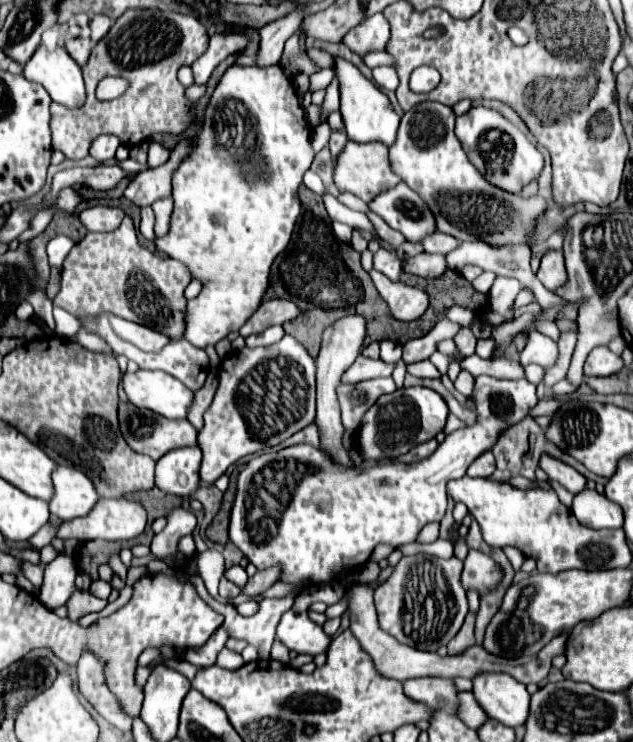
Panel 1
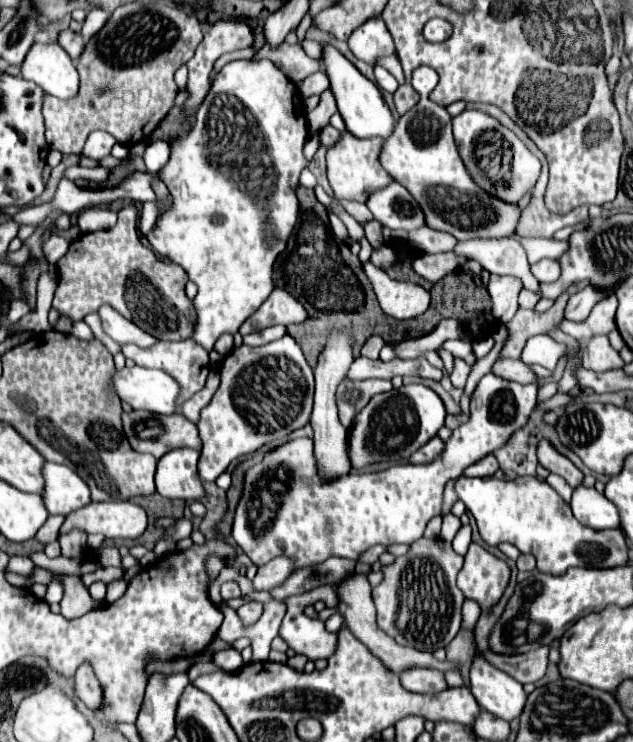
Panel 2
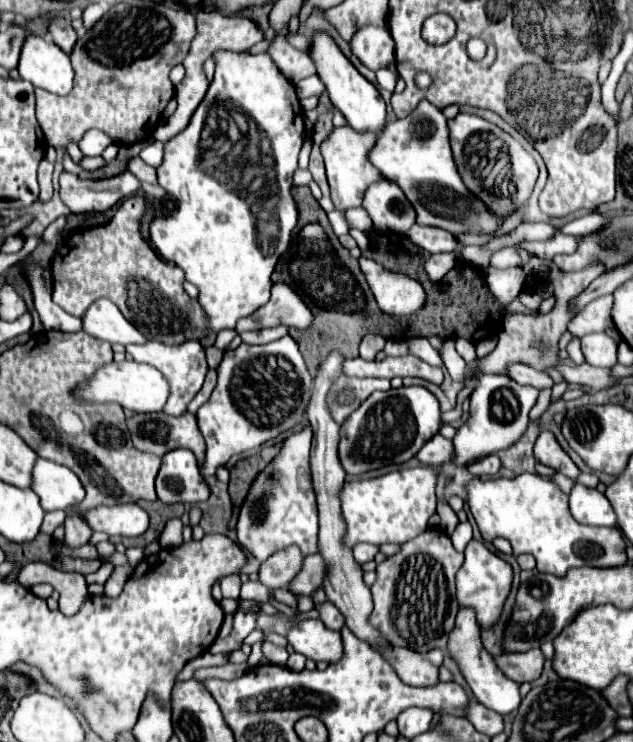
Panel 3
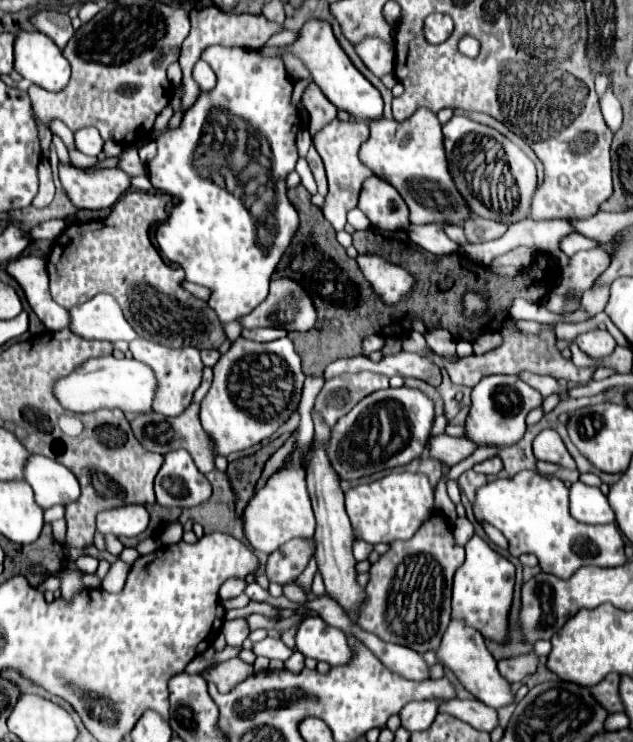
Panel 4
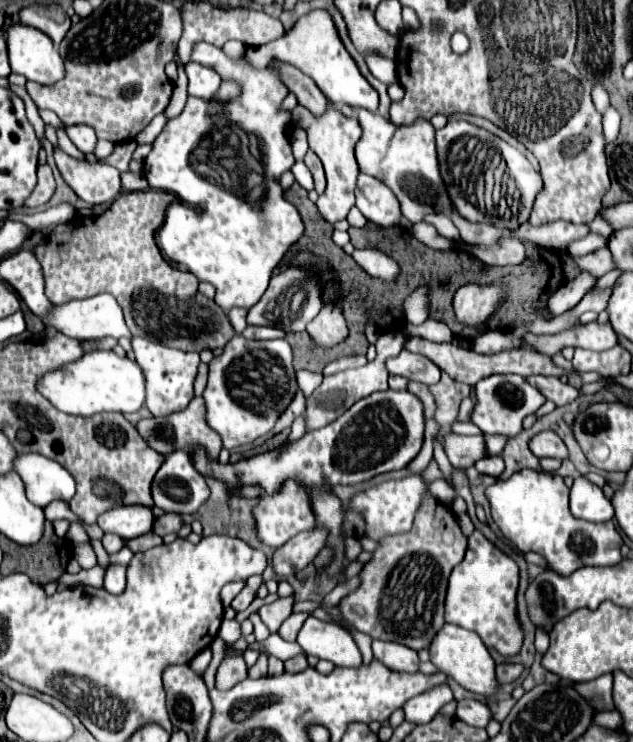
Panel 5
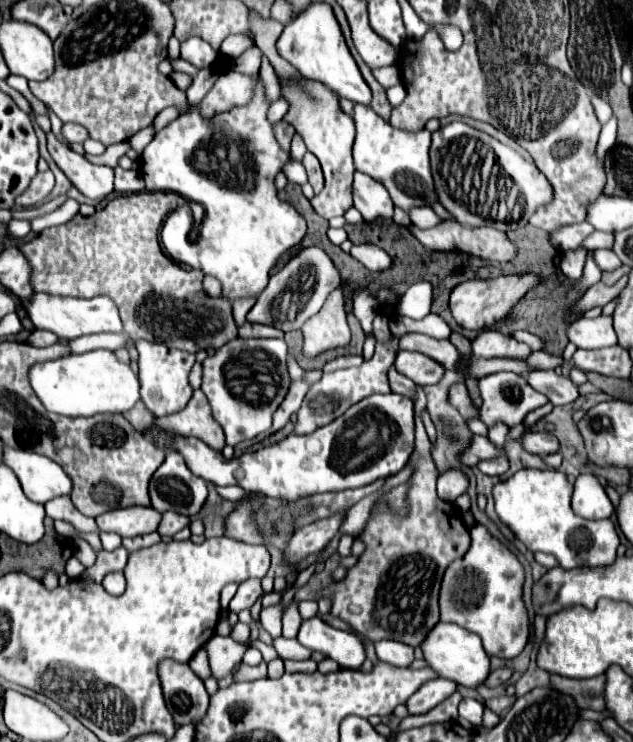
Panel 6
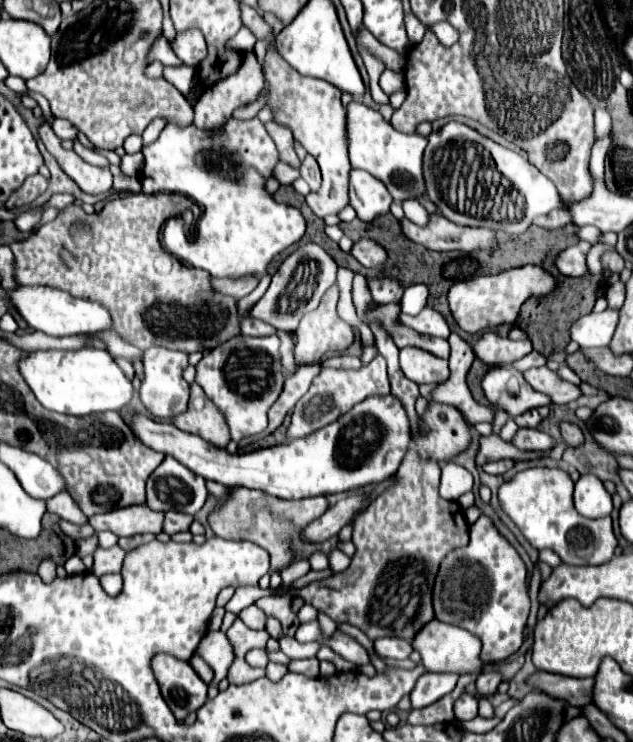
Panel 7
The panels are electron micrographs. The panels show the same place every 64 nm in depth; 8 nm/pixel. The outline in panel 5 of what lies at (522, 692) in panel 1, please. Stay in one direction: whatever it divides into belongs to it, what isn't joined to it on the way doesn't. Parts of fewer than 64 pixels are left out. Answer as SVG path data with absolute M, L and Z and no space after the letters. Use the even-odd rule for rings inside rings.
M444 624L444 628L440 628L440 632L436 634L436 640L432 640L432 648L428 648L430 652L430 662L444 672L446 676L454 678L462 688L476 692L480 696L490 696L496 692L496 674L494 674L494 660L488 652L488 648L482 644L480 636L476 636L476 632L460 628L456 624Z

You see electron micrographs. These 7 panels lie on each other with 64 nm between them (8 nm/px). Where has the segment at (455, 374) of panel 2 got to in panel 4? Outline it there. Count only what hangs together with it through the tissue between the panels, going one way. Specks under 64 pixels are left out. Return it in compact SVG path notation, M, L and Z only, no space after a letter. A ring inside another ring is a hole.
M430 328L424 332L424 338L428 342L428 346L442 356L454 356L456 354L456 340L452 338L452 334L444 328Z

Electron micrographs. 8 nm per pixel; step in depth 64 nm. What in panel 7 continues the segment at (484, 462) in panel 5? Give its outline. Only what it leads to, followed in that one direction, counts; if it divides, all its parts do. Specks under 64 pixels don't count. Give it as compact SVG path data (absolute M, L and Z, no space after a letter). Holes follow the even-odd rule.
M496 460L496 462L486 462L484 464L484 470L488 474L504 474L512 466L514 466L514 460Z

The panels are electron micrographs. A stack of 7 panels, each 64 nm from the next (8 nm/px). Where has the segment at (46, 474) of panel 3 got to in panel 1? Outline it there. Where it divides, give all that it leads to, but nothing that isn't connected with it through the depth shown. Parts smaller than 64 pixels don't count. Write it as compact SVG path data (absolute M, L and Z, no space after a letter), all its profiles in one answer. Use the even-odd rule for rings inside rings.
M56 466L56 472L52 472L52 484L54 494L50 500L50 512L60 520L84 516L98 502L92 482L76 468Z

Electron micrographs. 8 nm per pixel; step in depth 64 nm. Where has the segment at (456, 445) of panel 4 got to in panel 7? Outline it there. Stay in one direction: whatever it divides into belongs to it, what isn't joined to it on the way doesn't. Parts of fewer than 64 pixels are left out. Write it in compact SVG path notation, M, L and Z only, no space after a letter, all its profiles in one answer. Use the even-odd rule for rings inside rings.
M482 436L480 438L480 452L476 456L476 464L482 466L484 462L492 460L502 460L502 458L512 458L512 460L536 460L542 458L542 452L520 452L514 448L510 442L500 440L498 436Z

